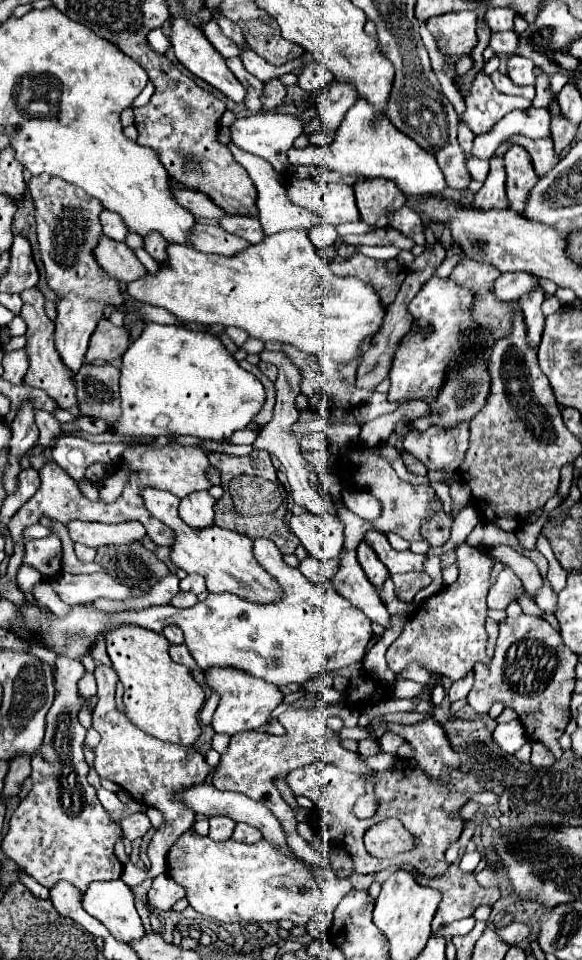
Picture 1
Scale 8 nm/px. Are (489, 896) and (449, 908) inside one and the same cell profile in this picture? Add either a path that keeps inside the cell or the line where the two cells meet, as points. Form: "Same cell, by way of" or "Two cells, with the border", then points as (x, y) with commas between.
Same cell, by way of (468, 897)

